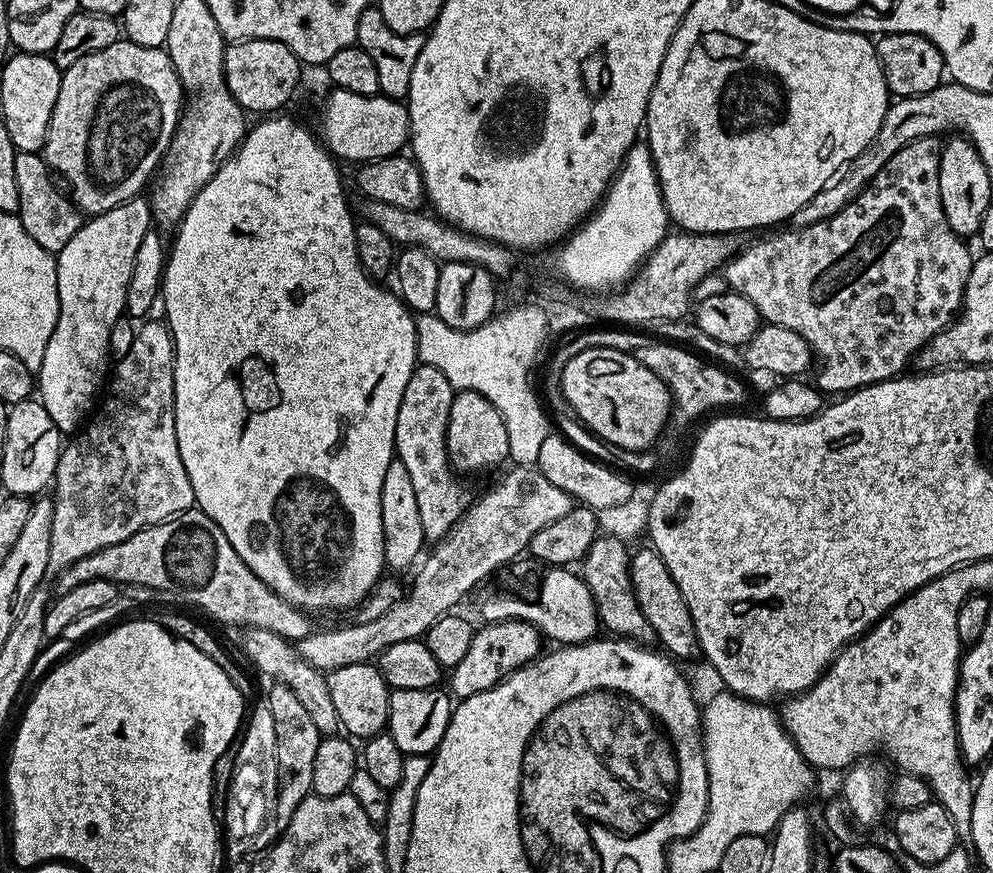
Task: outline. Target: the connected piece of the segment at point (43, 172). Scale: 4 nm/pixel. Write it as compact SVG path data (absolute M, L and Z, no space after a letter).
M17 152L14 158L14 175L18 181L18 215L26 234L30 234L30 238L34 238L34 242L38 242L42 250L59 254L62 246L66 246L66 242L70 242L70 238L74 238L74 234L80 229L80 209L63 191L60 193L56 189L57 181L40 152Z

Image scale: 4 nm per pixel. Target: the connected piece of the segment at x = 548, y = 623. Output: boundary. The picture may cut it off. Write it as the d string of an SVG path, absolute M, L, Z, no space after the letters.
M552 566L543 573L538 599L533 602L528 598L521 598L507 590L492 592L480 604L481 621L494 624L499 620L525 620L539 628L545 637L548 636L560 646L569 644L584 644L597 637L600 630L599 616L593 595L585 586L583 577L572 573L564 566Z

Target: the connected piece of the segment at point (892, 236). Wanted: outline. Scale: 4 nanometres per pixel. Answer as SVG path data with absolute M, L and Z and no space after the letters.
M935 136L918 138L914 142L902 146L902 150L898 150L898 154L894 154L894 158L890 158L890 162L886 162L886 166L882 166L882 170L878 170L878 174L868 183L866 190L862 190L862 194L858 194L858 198L854 198L854 202L850 202L850 206L846 206L838 214L834 214L834 218L805 228L789 227L788 232L773 231L768 234L773 234L773 236L768 236L765 240L756 240L749 248L748 245L741 247L740 251L722 269L723 278L728 283L729 289L750 298L750 302L754 302L754 306L758 310L761 321L774 326L786 326L786 330L794 330L794 334L802 334L804 341L812 347L818 364L824 367L817 374L816 380L814 379L815 387L821 393L847 394L855 392L858 388L865 388L901 375L907 369L904 367L911 360L913 363L917 359L918 353L941 330L952 323L963 305L964 287L970 278L974 255L972 256L971 250L964 245L967 243L961 236L954 230L950 230L950 222L946 222L946 214L942 210L942 198L938 194L938 166L940 165L941 147L941 141Z

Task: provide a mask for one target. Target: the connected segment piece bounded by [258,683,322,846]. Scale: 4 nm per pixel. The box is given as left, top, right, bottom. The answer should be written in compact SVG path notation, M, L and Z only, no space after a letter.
M273 683L271 687L266 692L266 697L270 702L271 717L274 718L277 790L274 807L258 835L259 842L264 843L264 846L271 846L280 839L286 826L290 826L290 818L294 818L294 810L302 806L307 796L313 795L314 757L318 754L322 739L318 726L314 726L310 714L302 707L302 702L294 698L292 691L285 684Z

